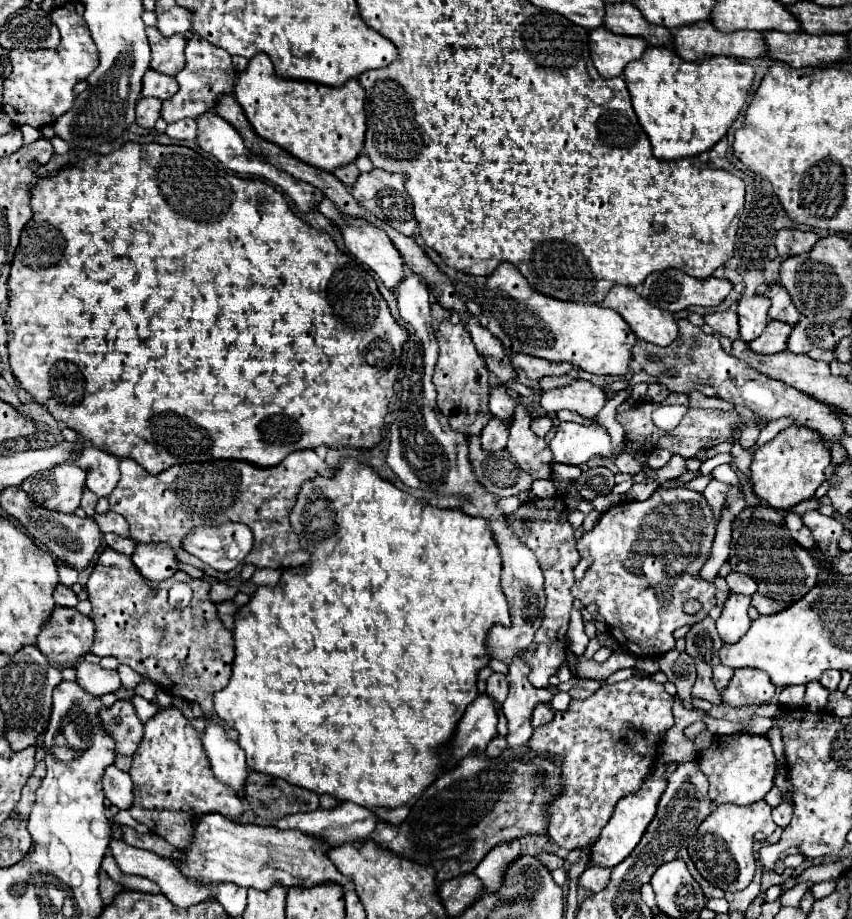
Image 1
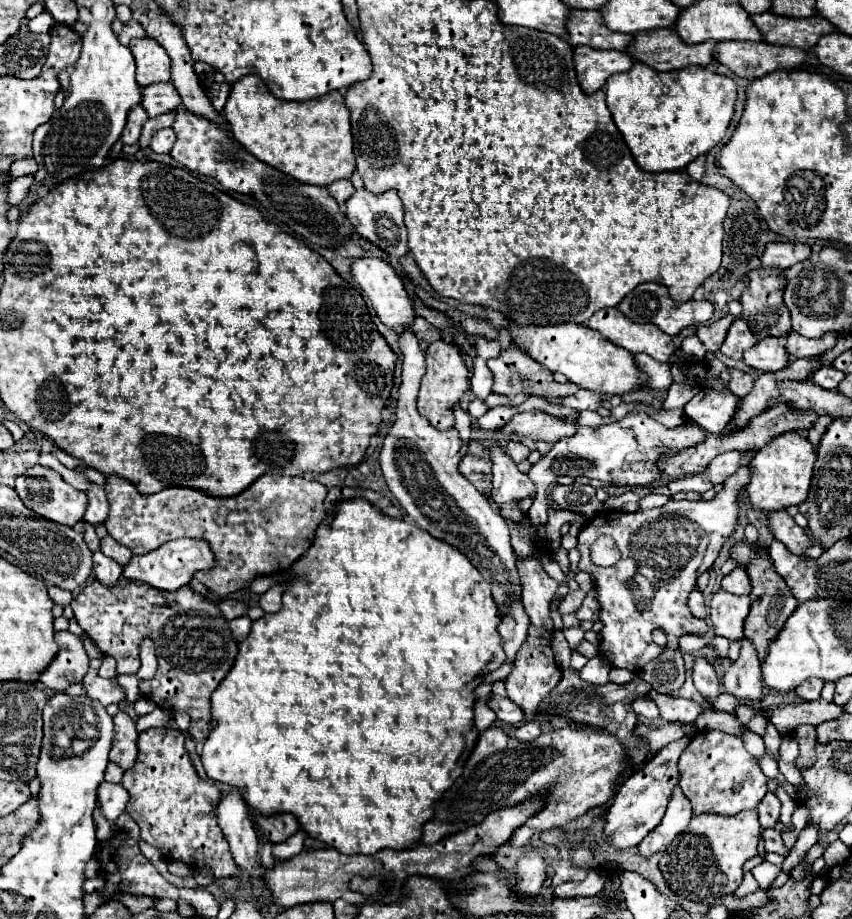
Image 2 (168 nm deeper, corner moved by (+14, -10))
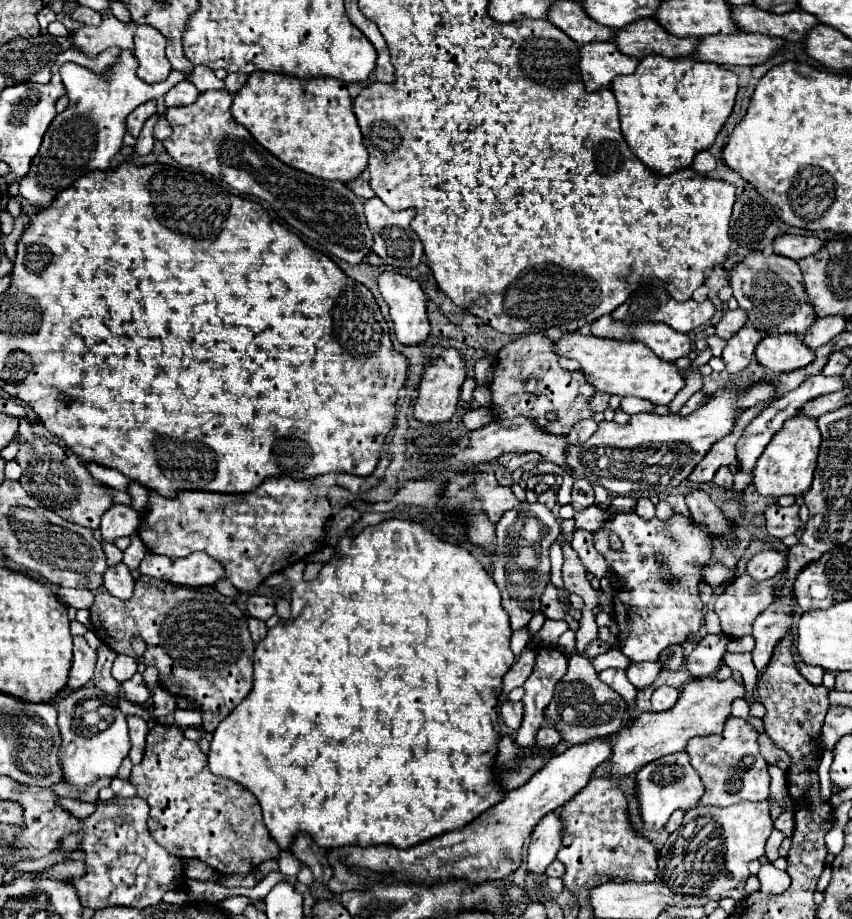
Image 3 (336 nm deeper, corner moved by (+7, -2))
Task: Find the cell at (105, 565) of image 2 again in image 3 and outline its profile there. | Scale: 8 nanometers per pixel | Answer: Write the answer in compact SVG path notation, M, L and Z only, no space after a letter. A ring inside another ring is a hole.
M119 563L119 565L115 565L115 567L109 567L109 569L105 571L105 583L103 583L103 587L105 587L113 597L119 597L119 599L123 599L123 601L131 599L131 595L133 595L133 585L135 585L135 581L133 581L133 577L131 577L131 571L129 571L123 563Z

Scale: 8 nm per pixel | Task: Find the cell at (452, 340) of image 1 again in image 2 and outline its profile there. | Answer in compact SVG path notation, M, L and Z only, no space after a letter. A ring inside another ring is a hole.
M442 339L432 341L430 347L426 349L426 365L428 365L428 369L426 369L426 375L422 377L420 395L418 395L418 411L438 431L452 429L454 427L454 411L452 411L452 407L456 407L460 403L460 397L470 387L470 371L466 367L462 355L458 353L458 349L444 343Z

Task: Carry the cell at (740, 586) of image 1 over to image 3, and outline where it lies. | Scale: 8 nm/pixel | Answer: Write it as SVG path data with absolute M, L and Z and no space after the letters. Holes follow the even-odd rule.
M761 551L747 563L747 573L757 581L771 579L783 569L785 569L785 557L777 551Z

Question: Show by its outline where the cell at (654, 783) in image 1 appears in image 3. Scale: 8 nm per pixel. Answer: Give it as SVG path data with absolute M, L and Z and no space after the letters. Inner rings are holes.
M671 753L653 763L647 763L637 773L637 795L641 803L641 815L647 829L661 829L669 821L671 813L677 809L691 809L699 803L703 795L703 783L697 771L691 767L687 753Z

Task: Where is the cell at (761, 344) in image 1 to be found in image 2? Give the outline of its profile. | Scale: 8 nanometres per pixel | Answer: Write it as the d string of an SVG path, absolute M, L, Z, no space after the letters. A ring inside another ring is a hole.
M762 339L744 353L744 363L756 371L778 371L788 365L786 349L780 345L780 339Z

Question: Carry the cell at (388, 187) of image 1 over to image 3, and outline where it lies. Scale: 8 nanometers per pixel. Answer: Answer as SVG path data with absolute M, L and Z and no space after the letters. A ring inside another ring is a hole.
M379 197L367 199L365 201L365 217L367 217L367 225L371 227L371 233L375 237L375 245L373 251L391 267L395 269L413 269L421 263L423 257L423 243L421 239L415 235L415 231L411 229L411 219L415 217L413 209L405 209L405 211L391 211Z

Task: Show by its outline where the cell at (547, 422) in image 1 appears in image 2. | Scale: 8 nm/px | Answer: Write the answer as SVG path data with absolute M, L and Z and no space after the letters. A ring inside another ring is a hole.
M508 441L506 443L506 453L514 459L514 463L520 463L530 455L530 449L520 441Z

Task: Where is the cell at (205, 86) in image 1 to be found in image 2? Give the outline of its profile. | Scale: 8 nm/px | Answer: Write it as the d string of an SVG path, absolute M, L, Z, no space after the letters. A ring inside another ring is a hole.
M168 111L164 115L158 115L158 117L152 117L144 123L144 129L142 129L142 135L140 135L140 147L148 147L150 145L150 139L156 131L164 129L164 127L172 127L174 119L176 119L178 111Z

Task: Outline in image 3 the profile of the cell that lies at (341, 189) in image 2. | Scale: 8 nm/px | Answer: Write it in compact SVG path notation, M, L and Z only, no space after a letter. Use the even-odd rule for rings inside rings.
M361 177L355 179L355 181L351 181L349 187L351 187L351 191L353 191L357 197L361 197L361 199L371 199L371 197L375 197L375 191L371 189L371 185L369 185L367 181L363 181Z

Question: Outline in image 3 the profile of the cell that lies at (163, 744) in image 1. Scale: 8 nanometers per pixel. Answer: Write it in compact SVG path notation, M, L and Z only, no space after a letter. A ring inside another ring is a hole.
M157 723L149 731L143 761L141 765L133 767L129 781L135 785L137 797L145 799L151 807L149 821L147 821L151 837L155 839L155 843L159 843L173 855L179 855L179 859L205 861L221 875L235 875L235 873L247 875L263 861L279 859L281 849L271 839L261 817L261 807L257 799L251 795L251 791L247 791L245 787L229 779L221 779L213 775L207 767L207 755L199 749L195 741L185 739L179 727Z

